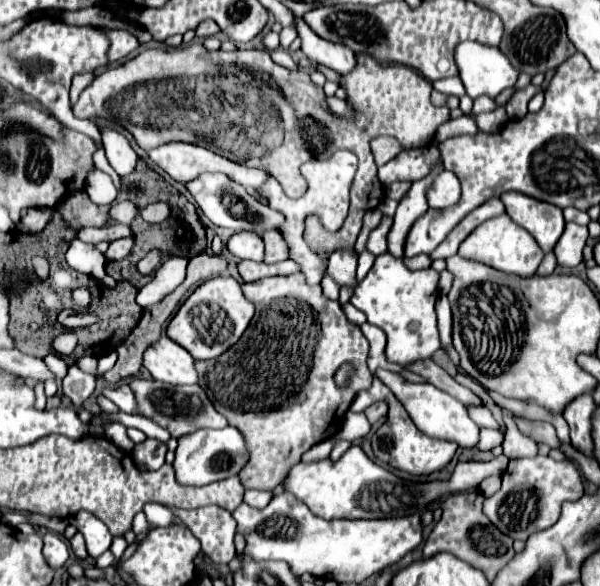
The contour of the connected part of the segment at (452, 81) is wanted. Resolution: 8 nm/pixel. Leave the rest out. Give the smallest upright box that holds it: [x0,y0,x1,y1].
[433,77,465,97]

